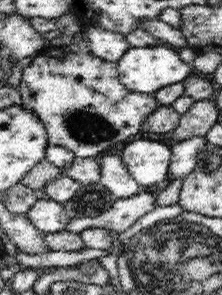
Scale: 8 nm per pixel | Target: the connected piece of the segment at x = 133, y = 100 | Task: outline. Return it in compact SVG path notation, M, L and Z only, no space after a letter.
M49 47L47 58L35 55L23 69L19 84L21 108L29 109L45 125L49 145L71 150L79 158L100 156L121 138L135 138L149 114L162 105L153 94L133 92L123 86L116 66L116 62L90 53Z

